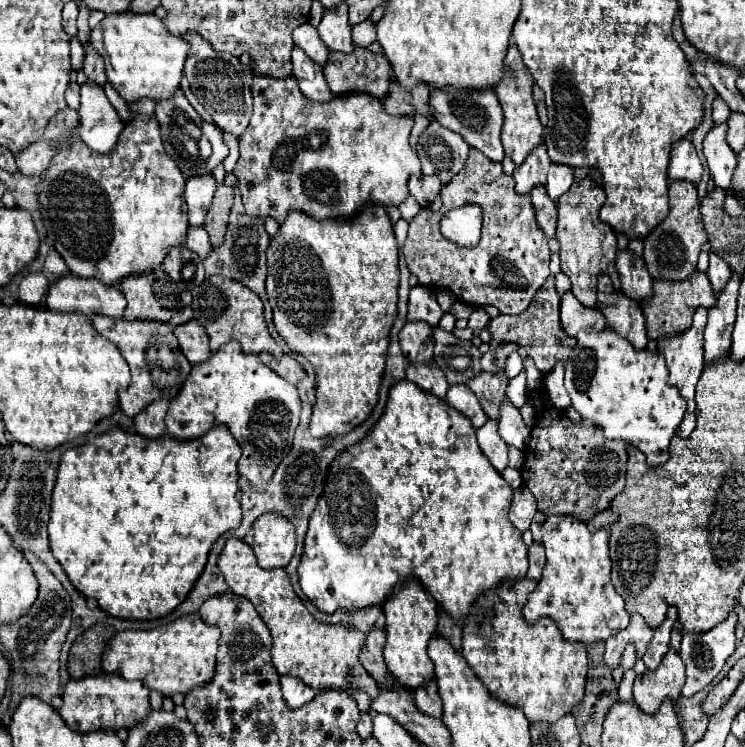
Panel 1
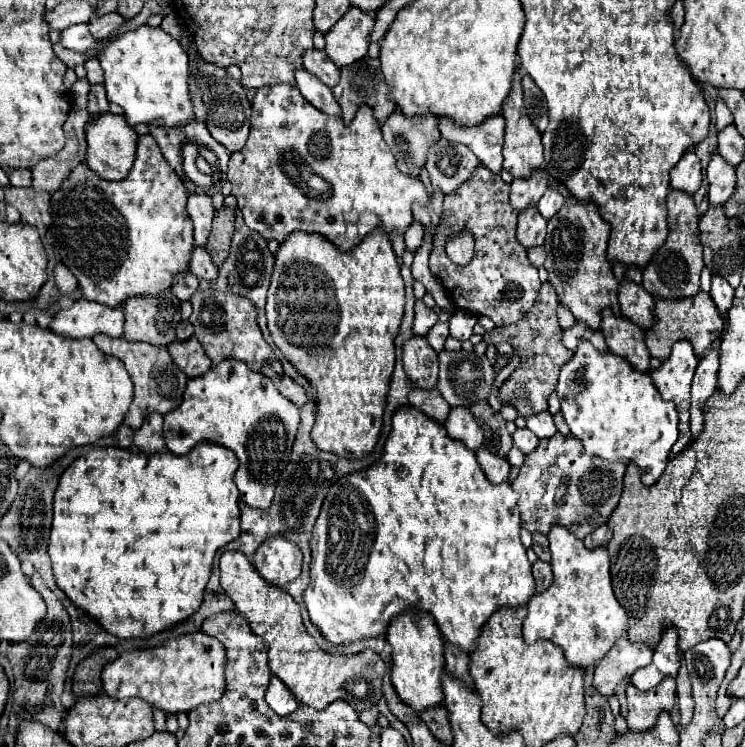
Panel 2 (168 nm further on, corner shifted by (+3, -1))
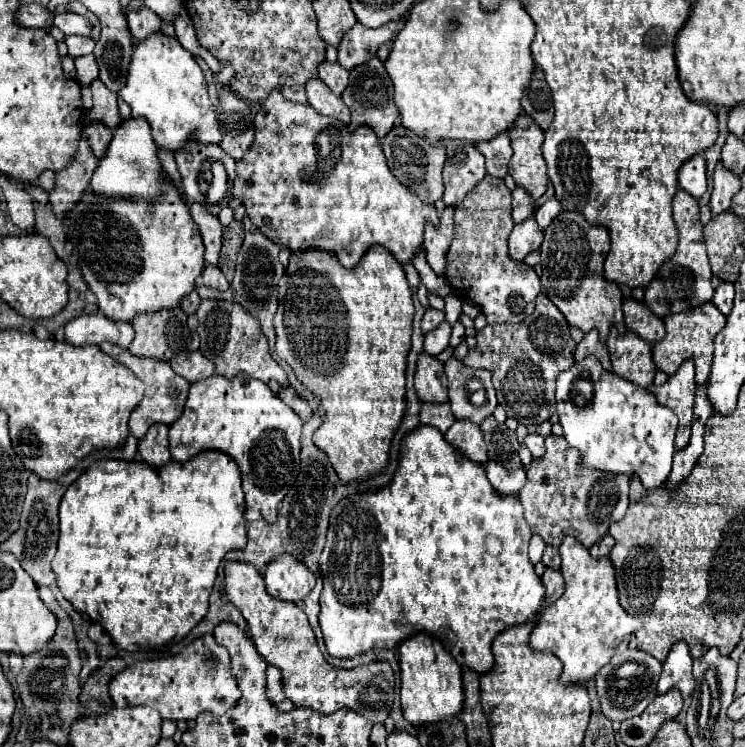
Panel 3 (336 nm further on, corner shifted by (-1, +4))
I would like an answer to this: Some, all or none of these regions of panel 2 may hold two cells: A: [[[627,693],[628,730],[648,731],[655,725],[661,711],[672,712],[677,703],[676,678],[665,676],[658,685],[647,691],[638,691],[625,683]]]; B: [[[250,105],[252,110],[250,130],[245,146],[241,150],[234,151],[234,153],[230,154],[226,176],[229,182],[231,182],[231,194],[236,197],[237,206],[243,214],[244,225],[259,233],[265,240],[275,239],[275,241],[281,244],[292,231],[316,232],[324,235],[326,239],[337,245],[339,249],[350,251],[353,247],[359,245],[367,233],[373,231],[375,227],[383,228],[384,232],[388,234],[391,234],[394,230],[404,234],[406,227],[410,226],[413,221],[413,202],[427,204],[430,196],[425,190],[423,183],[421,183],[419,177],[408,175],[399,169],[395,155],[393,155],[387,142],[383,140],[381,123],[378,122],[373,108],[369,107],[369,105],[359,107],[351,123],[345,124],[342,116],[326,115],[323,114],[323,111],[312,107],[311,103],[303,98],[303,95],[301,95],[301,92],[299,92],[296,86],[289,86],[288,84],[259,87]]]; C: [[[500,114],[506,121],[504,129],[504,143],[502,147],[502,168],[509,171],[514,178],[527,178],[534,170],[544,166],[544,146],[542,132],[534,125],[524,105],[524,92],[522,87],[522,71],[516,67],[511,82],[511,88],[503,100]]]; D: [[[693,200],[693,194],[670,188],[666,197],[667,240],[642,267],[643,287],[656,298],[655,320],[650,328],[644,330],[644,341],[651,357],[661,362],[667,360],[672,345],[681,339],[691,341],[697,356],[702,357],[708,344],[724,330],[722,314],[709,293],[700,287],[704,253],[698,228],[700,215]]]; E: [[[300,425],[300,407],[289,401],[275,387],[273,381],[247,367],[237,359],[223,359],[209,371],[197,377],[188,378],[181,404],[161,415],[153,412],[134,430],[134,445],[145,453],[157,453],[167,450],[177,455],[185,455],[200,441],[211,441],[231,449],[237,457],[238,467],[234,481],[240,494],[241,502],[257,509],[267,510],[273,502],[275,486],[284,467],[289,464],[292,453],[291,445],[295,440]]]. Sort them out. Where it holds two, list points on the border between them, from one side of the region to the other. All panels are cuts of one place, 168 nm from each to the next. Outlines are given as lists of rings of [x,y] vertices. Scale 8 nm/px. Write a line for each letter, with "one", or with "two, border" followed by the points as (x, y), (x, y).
A: one
B: one
C: one
D: two, border (700, 290), (682, 298), (656, 299)
E: two, border (164, 416), (161, 430), (166, 447)

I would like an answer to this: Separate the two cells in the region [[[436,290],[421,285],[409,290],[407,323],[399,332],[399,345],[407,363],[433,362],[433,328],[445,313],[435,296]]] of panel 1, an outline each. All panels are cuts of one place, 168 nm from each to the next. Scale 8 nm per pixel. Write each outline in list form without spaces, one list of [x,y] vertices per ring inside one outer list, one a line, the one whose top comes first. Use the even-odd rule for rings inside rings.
[[[421,285],[409,290],[407,321],[426,322],[435,328],[445,313],[435,296],[436,290]]]
[[[407,321],[399,332],[399,345],[408,364],[430,364],[434,354],[432,326]]]

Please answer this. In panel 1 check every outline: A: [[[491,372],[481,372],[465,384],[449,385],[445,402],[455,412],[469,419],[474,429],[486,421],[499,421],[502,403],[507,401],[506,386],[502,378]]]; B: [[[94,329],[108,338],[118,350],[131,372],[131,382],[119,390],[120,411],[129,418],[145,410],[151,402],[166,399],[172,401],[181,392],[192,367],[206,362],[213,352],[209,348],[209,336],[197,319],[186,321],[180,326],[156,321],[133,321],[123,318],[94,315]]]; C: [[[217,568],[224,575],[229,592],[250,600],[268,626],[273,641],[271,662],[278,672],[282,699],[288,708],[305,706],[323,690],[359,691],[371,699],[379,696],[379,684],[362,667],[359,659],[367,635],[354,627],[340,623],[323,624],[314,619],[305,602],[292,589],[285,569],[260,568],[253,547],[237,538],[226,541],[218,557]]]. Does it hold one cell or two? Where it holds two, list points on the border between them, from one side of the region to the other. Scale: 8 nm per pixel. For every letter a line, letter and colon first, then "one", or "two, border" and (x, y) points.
A: two, border (467, 385), (467, 388), (475, 396), (484, 413), (489, 418)
B: two, border (175, 326), (172, 330), (177, 339), (177, 345), (183, 356), (193, 366)
C: two, border (279, 675), (294, 675), (312, 688), (319, 690)

